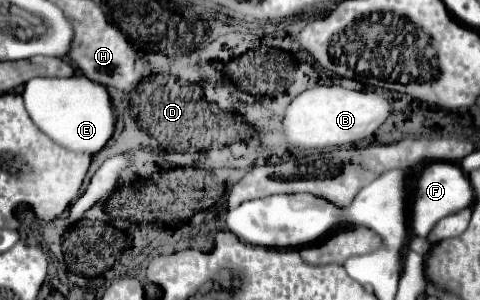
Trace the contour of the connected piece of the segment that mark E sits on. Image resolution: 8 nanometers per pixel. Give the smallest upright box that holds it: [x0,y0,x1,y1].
[23,77,113,155]

